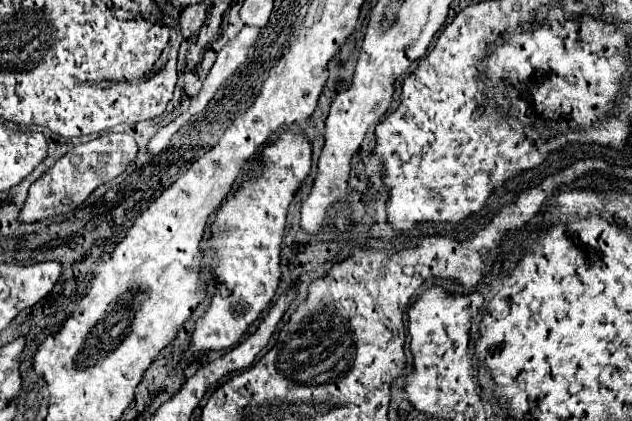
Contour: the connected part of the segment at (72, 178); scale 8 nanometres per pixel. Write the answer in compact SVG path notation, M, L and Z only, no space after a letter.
M121 132L103 134L99 138L93 138L85 144L71 148L69 154L65 154L65 158L57 160L57 164L29 188L25 206L19 212L19 222L33 224L33 222L41 222L51 216L75 210L79 204L85 202L85 198L95 188L123 174L125 168L135 160L135 154L137 154L135 140L129 134L121 134Z

